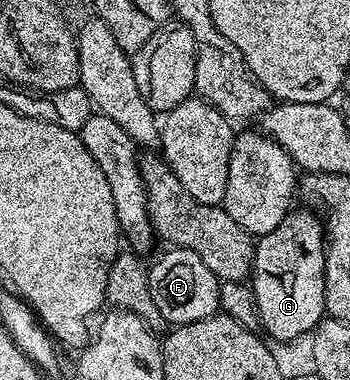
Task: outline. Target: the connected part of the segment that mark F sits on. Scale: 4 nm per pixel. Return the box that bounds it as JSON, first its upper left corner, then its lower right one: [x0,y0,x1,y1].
[147,247,221,325]

